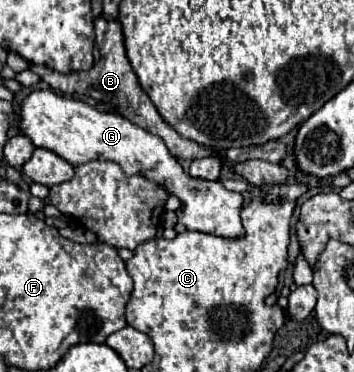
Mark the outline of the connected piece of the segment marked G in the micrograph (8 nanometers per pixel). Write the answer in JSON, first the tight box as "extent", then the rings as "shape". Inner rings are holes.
{"extent":[21,90,245,240],"shape":[[[35,90],[23,100],[21,132],[27,138],[31,138],[35,146],[41,146],[59,154],[73,166],[79,166],[91,160],[111,160],[111,162],[117,162],[127,176],[143,174],[147,180],[155,182],[157,186],[167,190],[171,196],[177,196],[181,200],[177,218],[187,230],[207,232],[207,234],[231,238],[231,240],[243,238],[245,234],[241,218],[239,218],[239,212],[243,208],[243,194],[225,188],[221,178],[219,180],[191,178],[183,170],[179,160],[171,156],[163,138],[143,130],[141,126],[135,126],[131,120],[119,114],[99,112],[81,100],[65,98],[51,90]]]}

